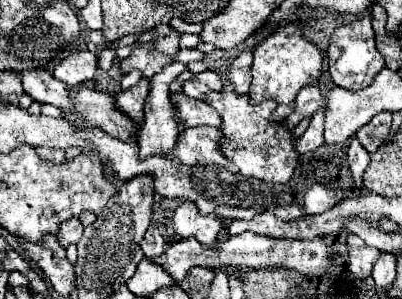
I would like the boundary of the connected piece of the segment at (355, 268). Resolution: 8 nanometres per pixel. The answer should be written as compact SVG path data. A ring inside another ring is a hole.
M349 246L349 270L353 276L357 278L367 278L371 276L371 270L373 270L373 264L377 260L381 252L377 248L371 248L371 246Z

